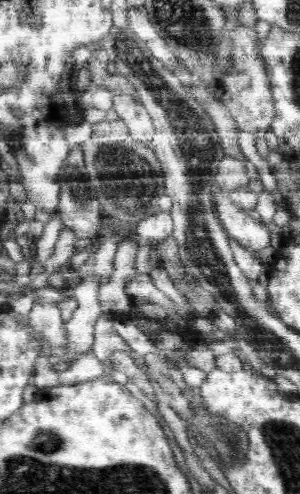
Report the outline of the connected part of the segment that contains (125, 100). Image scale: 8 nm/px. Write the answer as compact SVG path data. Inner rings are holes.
M115 96L113 109L126 124L130 136L146 145L152 141L155 127L150 114L139 99L132 96Z

